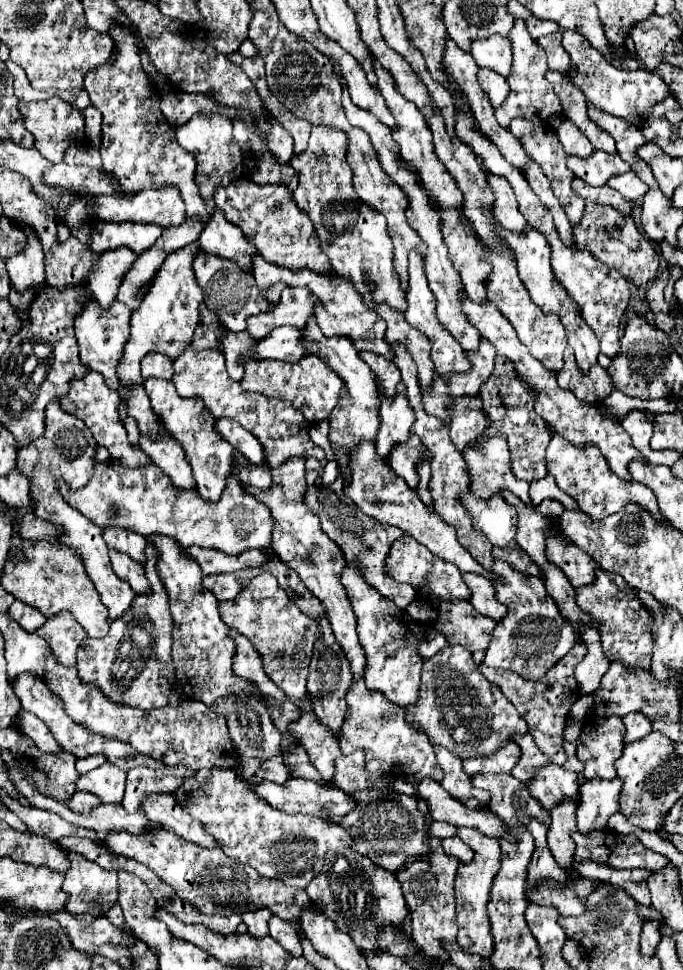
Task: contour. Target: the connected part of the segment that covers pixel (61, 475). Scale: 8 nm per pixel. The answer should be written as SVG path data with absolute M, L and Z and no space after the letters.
M58 399L52 401L46 409L46 431L40 439L36 439L32 445L20 449L18 457L18 469L30 479L32 485L32 497L36 497L36 517L44 519L52 525L56 525L62 535L60 541L68 547L72 547L84 561L84 569L88 571L88 577L96 585L102 603L106 605L110 617L122 617L130 609L130 601L134 599L134 591L126 581L120 581L120 577L114 573L110 559L108 559L108 545L102 539L100 525L88 521L78 509L70 507L68 501L64 501L58 479L64 479L70 487L70 491L78 491L88 483L92 477L96 461L96 441L90 431L86 431L86 425L72 415L62 413Z

